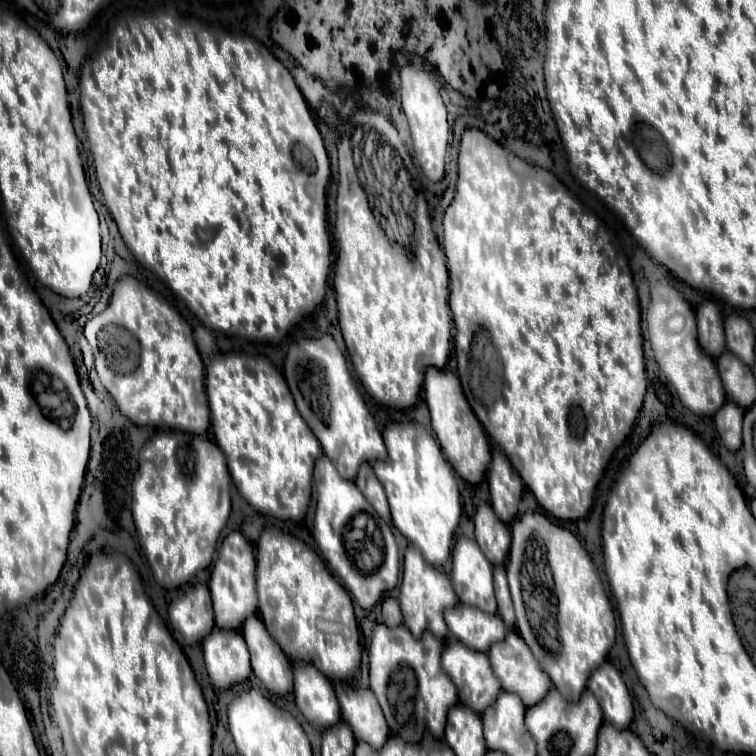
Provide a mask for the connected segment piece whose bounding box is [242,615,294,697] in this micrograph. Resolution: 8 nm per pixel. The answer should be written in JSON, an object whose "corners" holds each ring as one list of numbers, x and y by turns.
{"corners":[[258,615,248,617,242,627,244,641,248,643,252,671,262,687,276,697,284,697,292,691,292,665,280,651,278,643,268,635]]}

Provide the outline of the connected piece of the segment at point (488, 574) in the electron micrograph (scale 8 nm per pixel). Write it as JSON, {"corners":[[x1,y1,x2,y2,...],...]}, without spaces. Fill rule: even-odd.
{"corners":[[474,539,456,541,450,575,460,603,478,607,490,615,496,613,492,565,482,555]]}

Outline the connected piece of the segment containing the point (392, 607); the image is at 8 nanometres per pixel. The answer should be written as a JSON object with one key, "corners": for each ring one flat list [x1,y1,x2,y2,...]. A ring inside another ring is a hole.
{"corners":[[384,599,382,603,382,623,386,627,398,627,402,623,402,611,396,599]]}

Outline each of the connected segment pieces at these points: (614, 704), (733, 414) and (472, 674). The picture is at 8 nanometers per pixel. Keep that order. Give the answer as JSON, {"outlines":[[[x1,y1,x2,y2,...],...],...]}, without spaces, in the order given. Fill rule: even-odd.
{"outlines":[[[602,663,596,671,592,671,588,679,588,691,592,691,602,707,602,715,606,723,614,727,628,727,634,715,630,693,612,663]],[[726,401,724,407,714,417,716,431,724,441,726,449,732,453,738,451,742,445,742,417,744,417,744,409,736,407,736,403,732,401]],[[450,637,450,641,446,643,446,647,442,651,442,661,440,663,444,667,444,673,452,679,452,683,456,683,458,699,460,699,462,705,472,707,472,711,482,715,496,701,496,695,500,693,500,681,492,673,492,667,490,667,490,661,488,661,486,653,472,651,472,649,464,647,460,641]]]}

